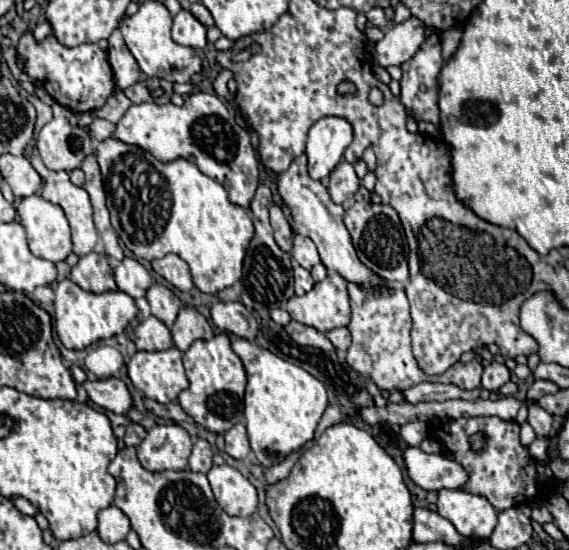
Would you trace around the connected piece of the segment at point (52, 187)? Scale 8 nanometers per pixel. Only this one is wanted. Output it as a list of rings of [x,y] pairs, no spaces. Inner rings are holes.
[[[36,148],[33,150],[31,163],[40,176],[46,181],[46,185],[44,185],[44,189],[42,189],[42,197],[48,199],[48,201],[52,201],[52,203],[56,203],[56,205],[60,205],[60,207],[64,209],[68,221],[70,221],[70,229],[72,229],[72,251],[74,251],[78,257],[92,253],[94,247],[96,247],[96,243],[98,243],[98,231],[96,231],[94,221],[92,221],[92,205],[90,205],[90,197],[88,197],[86,189],[76,187],[76,185],[70,181],[68,173],[64,173],[64,171],[54,173],[54,171],[47,169],[39,158]]]

